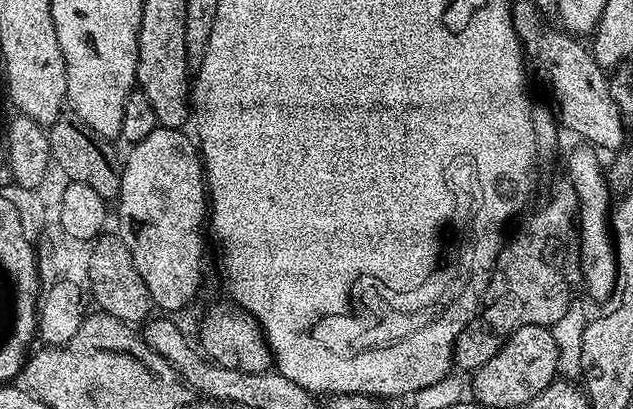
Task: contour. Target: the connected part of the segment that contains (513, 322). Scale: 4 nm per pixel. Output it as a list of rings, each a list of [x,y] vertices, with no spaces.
[[[562,180],[552,187],[551,198],[528,215],[519,234],[498,250],[495,268],[488,276],[487,287],[481,298],[482,308],[455,340],[453,365],[456,370],[479,369],[489,363],[489,359],[493,359],[493,355],[497,355],[497,351],[501,351],[506,341],[521,327],[552,327],[572,306],[567,256],[573,253],[573,234],[577,229],[580,204],[570,180]]]

